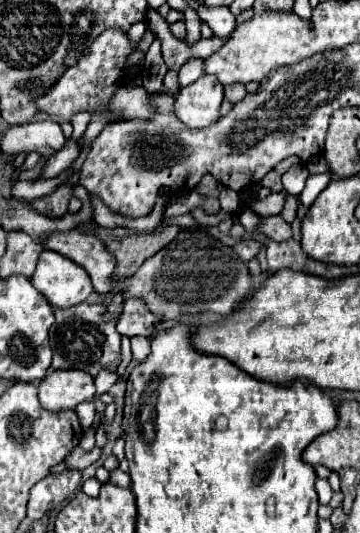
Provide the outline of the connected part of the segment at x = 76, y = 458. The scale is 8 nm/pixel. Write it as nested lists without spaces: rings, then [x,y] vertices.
[[[74,448],[74,450],[66,456],[64,464],[66,464],[68,468],[72,468],[72,470],[84,470],[84,468],[90,466],[92,462],[96,462],[96,460],[100,458],[100,454],[102,454],[100,448],[94,448],[94,450],[90,450],[90,452],[84,452],[84,450],[80,450],[80,448]]]

